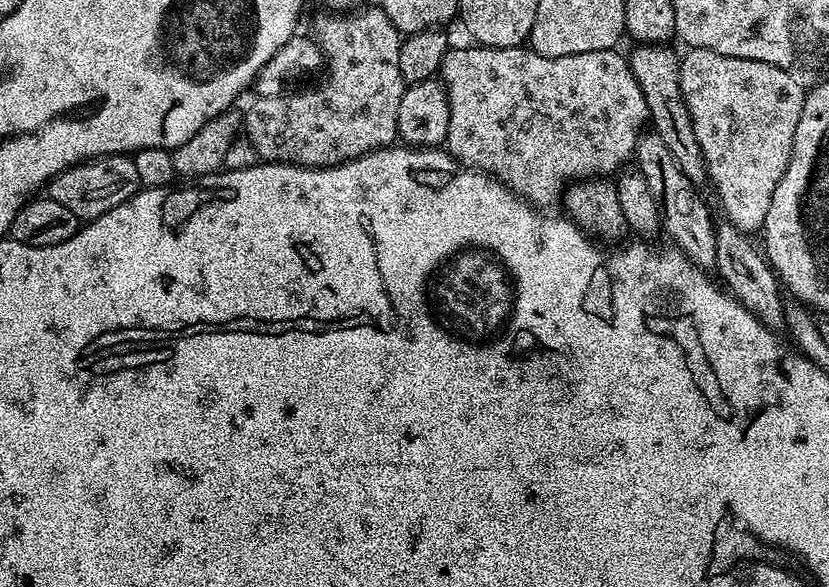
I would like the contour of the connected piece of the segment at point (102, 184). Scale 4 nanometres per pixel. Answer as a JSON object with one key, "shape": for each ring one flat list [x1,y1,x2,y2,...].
{"shape":[[121,154,98,156,95,160,75,164,73,168,59,172,53,180,48,181,46,196,47,199,66,206,66,210,70,210,70,214,74,214,81,222,87,222,106,214,106,210,114,210,114,206,122,206,122,202,134,198,134,194,141,191,141,188,132,156]]}

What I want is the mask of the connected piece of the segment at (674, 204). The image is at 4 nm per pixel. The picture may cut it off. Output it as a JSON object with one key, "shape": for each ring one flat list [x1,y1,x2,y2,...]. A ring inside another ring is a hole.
{"shape":[[653,130,641,135,636,143,634,160,638,162,638,170,650,186,650,194,660,203,662,228,670,236,669,241,692,264,705,270,713,269,717,260,716,222,712,220,712,214,700,194,701,189,682,172,678,159,674,158,659,134]]}

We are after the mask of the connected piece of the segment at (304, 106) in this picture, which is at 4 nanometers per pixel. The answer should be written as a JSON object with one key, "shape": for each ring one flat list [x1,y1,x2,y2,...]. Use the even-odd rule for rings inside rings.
{"shape":[[361,7,347,14,324,14,316,20,314,39,326,57,328,77,317,88,279,96,261,96,244,112,243,135,252,143,257,157,269,164,297,164,303,168,332,168,397,143,398,106,405,90,398,70,402,33,390,22,383,8]]}

